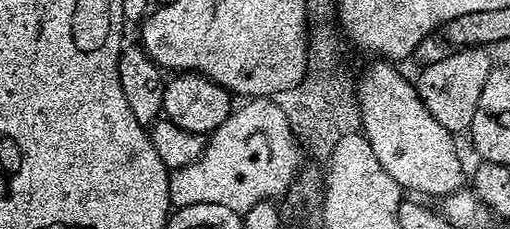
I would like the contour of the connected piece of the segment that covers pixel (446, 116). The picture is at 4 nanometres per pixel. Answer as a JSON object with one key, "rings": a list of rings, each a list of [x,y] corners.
{"rings":[[[475,47],[460,48],[451,51],[439,62],[423,67],[418,72],[419,76],[416,76],[416,87],[426,108],[432,116],[438,114],[435,119],[453,134],[467,131],[471,127],[478,98],[486,84],[486,76],[494,65],[494,59],[488,53]]]}

